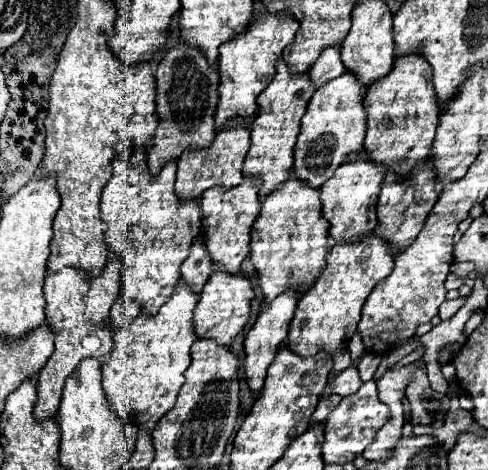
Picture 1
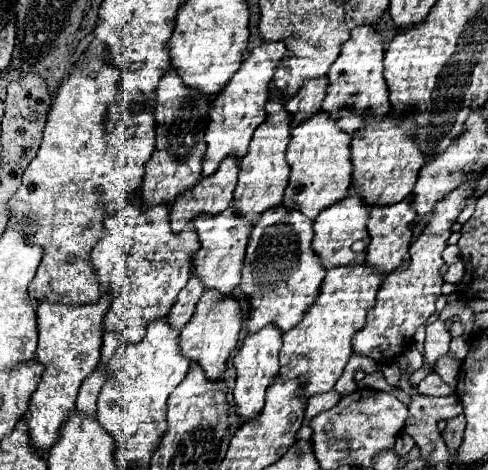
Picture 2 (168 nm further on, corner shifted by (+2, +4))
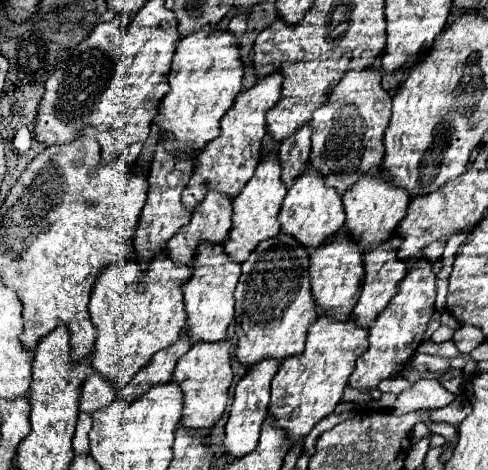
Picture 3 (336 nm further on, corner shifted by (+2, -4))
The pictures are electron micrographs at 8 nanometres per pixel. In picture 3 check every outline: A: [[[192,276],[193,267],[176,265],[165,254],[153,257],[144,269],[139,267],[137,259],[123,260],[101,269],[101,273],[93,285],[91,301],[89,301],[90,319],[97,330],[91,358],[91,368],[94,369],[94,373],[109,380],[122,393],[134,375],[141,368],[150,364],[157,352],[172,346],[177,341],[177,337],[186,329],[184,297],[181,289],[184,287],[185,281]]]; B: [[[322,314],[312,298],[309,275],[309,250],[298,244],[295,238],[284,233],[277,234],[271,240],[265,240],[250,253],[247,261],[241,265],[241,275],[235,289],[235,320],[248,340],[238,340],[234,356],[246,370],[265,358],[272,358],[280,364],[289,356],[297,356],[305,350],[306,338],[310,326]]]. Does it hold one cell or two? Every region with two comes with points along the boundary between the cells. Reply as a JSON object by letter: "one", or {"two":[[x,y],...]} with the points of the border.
{"A":"one","B":"one"}

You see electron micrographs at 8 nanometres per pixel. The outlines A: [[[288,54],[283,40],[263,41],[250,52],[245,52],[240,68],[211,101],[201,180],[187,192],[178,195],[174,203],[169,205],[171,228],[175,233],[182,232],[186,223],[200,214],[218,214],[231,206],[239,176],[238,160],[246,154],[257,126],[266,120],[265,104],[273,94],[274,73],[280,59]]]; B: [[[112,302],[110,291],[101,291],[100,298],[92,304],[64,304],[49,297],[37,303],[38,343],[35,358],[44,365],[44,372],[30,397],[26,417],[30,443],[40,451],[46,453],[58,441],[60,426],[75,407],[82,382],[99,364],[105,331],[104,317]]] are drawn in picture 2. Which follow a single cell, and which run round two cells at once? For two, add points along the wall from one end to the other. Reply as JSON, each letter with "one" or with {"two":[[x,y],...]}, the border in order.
{"A":{"two":[[237,160],[232,154],[228,155],[217,165],[214,171],[201,177]]},"B":"one"}

